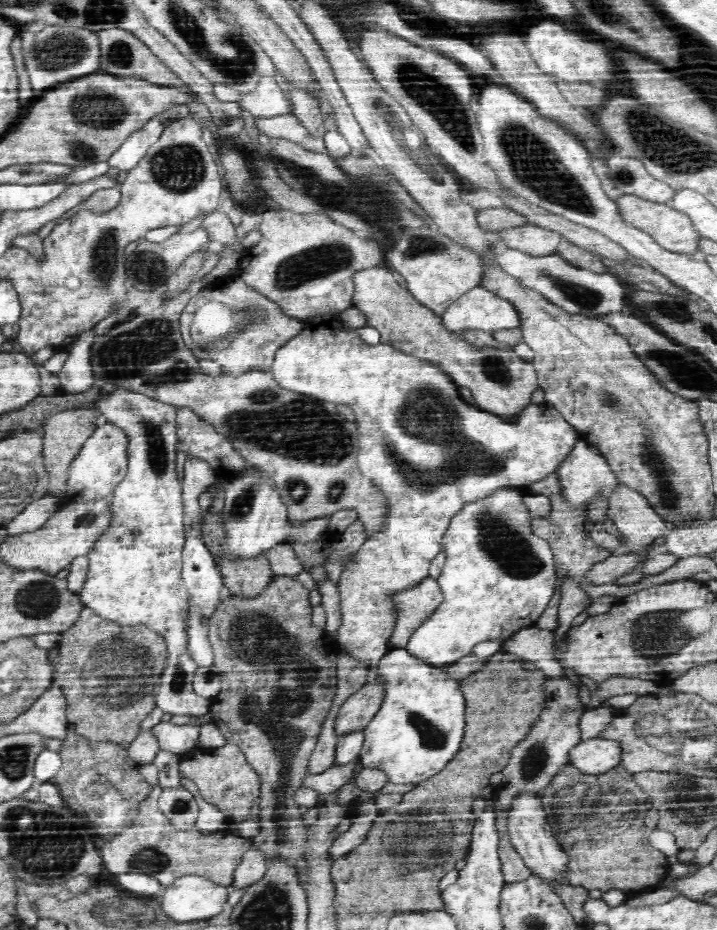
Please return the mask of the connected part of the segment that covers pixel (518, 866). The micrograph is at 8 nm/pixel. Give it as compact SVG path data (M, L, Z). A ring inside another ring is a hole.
M506 813L497 814L495 827L500 839L498 852L505 883L518 883L531 878L533 876L532 870L526 867L524 859L511 843Z

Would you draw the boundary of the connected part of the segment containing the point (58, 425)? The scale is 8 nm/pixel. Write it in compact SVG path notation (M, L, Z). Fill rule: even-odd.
M79 406L72 410L50 415L50 418L43 422L41 431L43 435L43 462L49 476L49 493L60 499L60 502L65 496L67 472L70 469L70 464L78 456L79 450L82 450L83 442L86 442L86 439L90 438L90 435L97 430L97 417L98 414L94 408Z

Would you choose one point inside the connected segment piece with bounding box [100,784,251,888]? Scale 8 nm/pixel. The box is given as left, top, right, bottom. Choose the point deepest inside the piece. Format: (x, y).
(152, 845)

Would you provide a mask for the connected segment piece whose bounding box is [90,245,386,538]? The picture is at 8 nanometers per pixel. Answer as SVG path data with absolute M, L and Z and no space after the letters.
M229 246L221 247L222 254L217 265L205 274L201 279L190 283L183 292L162 302L151 314L136 316L130 322L120 323L120 326L107 330L101 336L97 336L92 344L92 371L94 377L104 378L112 382L116 387L127 388L130 391L138 391L139 394L166 402L178 410L190 408L195 414L201 416L222 437L226 437L233 446L234 451L242 455L248 465L266 472L276 486L280 498L287 508L287 520L292 525L304 523L306 520L330 517L334 512L342 509L354 509L357 512L360 523L364 526L366 535L378 534L385 523L386 499L380 490L373 485L369 478L360 473L358 467L358 430L355 422L348 424L337 412L337 406L330 402L322 402L318 398L310 398L306 394L298 394L298 391L287 390L280 387L278 381L270 370L249 370L236 378L230 375L204 374L199 367L198 358L184 344L182 340L182 326L180 318L186 305L195 291L202 287L235 276L238 272L240 250L232 250Z

